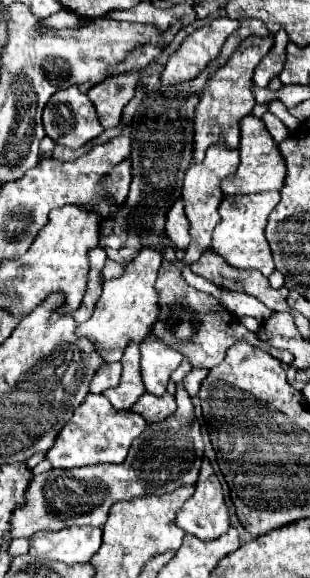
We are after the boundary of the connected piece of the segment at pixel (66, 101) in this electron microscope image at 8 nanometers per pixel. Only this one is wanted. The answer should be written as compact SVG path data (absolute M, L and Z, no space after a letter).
M66 88L48 100L44 108L44 132L56 144L76 150L98 138L104 128L98 124L90 98L78 92L78 88Z

